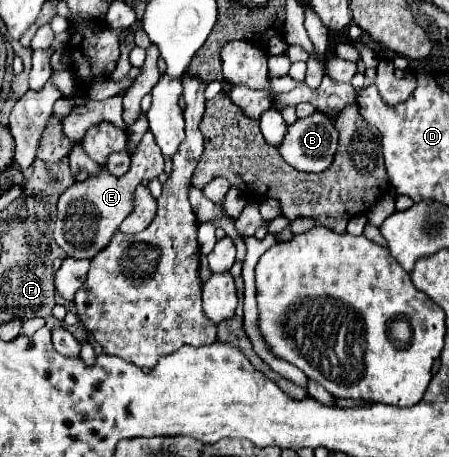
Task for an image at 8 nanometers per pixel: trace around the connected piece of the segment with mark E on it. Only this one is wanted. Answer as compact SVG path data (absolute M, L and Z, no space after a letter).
M145 133L135 155L131 157L131 167L123 177L113 177L107 167L101 167L97 175L87 177L83 183L73 183L65 189L57 201L55 219L55 241L73 259L93 259L99 251L109 245L111 237L123 223L123 219L133 211L133 193L141 181L151 181L163 173L163 155L153 141L153 133Z

